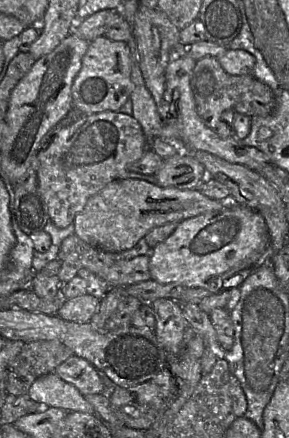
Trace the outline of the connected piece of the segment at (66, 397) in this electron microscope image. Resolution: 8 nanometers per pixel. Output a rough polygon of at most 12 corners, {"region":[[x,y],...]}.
{"region":[[54,372],[27,395],[44,407],[97,416],[72,384]]}

